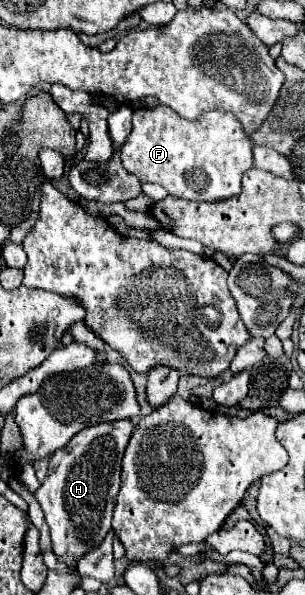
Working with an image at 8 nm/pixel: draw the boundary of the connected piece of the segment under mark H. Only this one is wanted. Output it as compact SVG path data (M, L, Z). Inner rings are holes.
M131 420L103 422L85 428L73 436L65 448L51 456L47 478L35 492L51 528L53 552L73 568L77 566L77 560L85 552L93 550L111 530L111 516L119 492L121 460L133 430L135 424Z

